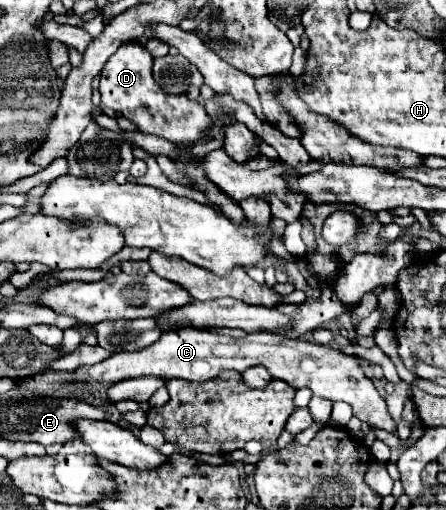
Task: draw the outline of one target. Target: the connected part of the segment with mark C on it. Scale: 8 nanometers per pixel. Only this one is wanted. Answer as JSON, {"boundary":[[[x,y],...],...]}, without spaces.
{"boundary":[[[180,329],[164,333],[158,343],[152,343],[142,351],[112,353],[112,357],[104,359],[102,363],[96,363],[92,367],[80,367],[72,373],[46,371],[44,375],[36,375],[34,379],[24,379],[20,385],[28,387],[40,397],[60,395],[62,391],[66,391],[66,395],[72,395],[76,389],[98,393],[130,377],[150,375],[162,379],[182,377],[188,381],[208,381],[218,377],[222,371],[234,369],[242,373],[254,365],[264,365],[274,379],[282,379],[296,389],[310,387],[314,395],[320,395],[330,401],[344,401],[352,407],[354,417],[358,417],[362,423],[368,423],[376,429],[384,429],[388,433],[396,433],[396,423],[386,409],[386,401],[382,399],[374,383],[364,375],[354,355],[344,355],[328,345],[318,345],[304,339],[286,339],[274,333],[250,333],[244,337],[230,337],[198,329]]]}

